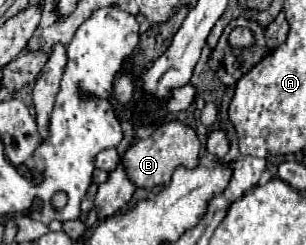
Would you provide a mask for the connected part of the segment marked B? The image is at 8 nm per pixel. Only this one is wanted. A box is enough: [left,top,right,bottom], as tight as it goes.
[122,122,200,188]

